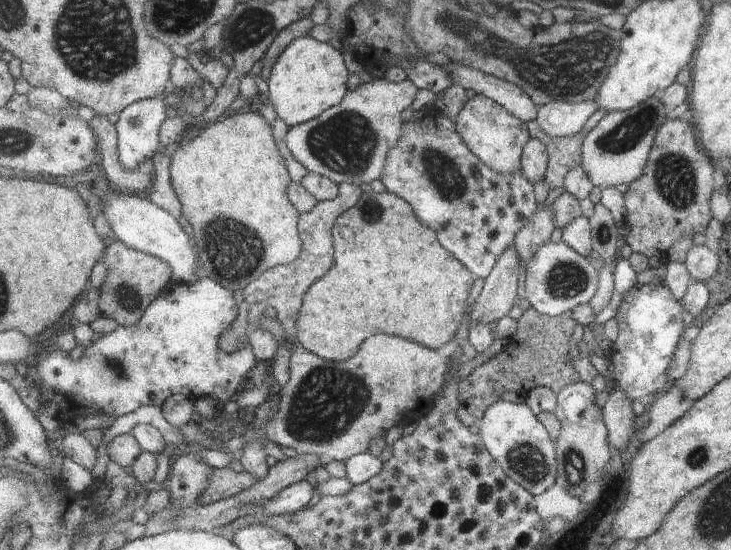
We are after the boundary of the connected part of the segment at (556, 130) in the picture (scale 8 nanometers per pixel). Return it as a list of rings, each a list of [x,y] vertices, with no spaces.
[[[598,99],[581,103],[553,100],[538,108],[536,121],[553,138],[575,136],[600,106]]]

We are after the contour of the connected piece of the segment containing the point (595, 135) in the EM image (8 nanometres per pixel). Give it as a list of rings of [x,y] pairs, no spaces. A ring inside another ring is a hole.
[[[658,95],[649,97],[643,103],[630,109],[607,113],[585,137],[582,167],[593,184],[600,189],[617,184],[629,184],[637,180],[644,172],[648,162],[648,152],[655,142],[656,130],[665,120],[681,119],[689,110],[689,104],[680,104],[669,109],[658,99]]]

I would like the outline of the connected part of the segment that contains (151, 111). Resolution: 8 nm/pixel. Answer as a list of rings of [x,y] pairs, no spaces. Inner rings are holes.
[[[165,95],[149,98],[129,105],[119,114],[119,120],[114,126],[114,132],[119,138],[119,154],[121,154],[121,164],[125,170],[135,170],[145,160],[154,158],[159,150],[162,150],[161,126],[174,112],[175,108],[165,103]]]

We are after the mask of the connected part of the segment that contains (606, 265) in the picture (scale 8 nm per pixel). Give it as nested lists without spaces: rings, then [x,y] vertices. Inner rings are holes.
[[[601,203],[596,204],[595,216],[590,218],[593,233],[593,249],[599,255],[600,287],[590,302],[593,310],[599,314],[611,304],[615,292],[615,268],[617,249],[621,243],[617,234],[617,222],[613,214]]]

